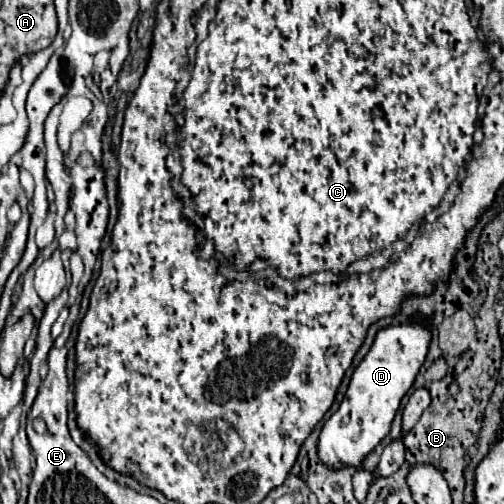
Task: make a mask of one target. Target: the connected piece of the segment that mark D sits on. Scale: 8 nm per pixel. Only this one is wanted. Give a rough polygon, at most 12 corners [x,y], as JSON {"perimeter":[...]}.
{"perimeter":[[388,326],[320,432],[326,468],[360,466],[392,426],[430,330]]}

